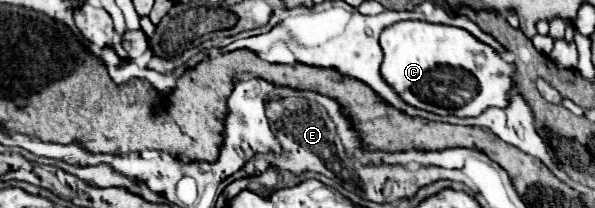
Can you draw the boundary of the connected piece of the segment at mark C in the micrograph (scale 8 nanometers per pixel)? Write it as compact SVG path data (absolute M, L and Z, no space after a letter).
M407 20L385 28L379 44L383 48L381 76L409 106L437 116L455 114L459 118L479 116L491 106L507 106L507 96L513 86L513 66L461 28Z

